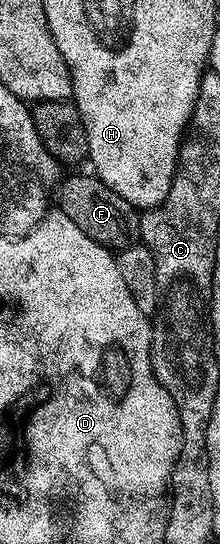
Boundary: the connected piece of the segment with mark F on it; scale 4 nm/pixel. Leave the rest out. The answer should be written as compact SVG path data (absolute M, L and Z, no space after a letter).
M82 171L71 172L74 173L71 177L63 176L56 189L56 205L65 220L76 223L76 227L84 231L88 239L96 239L96 243L108 250L121 251L135 244L140 237L139 210L130 205L128 199L120 199L120 195L109 189L98 176L78 172Z

